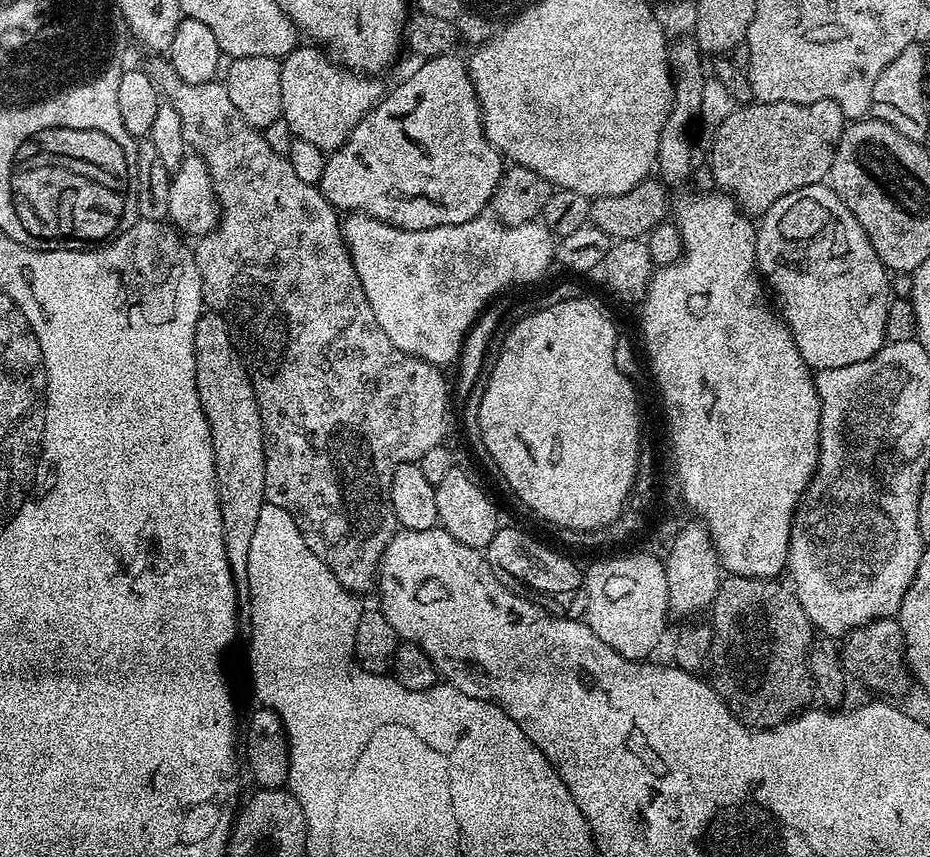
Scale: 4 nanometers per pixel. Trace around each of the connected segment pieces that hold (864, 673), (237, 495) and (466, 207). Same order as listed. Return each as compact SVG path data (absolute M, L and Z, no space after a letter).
M896 618L875 620L849 632L840 644L840 663L849 677L857 676L866 687L884 698L904 698L914 684L904 656L904 635Z
M208 310L198 318L198 326L194 330L194 350L196 389L210 426L210 447L214 450L216 493L222 510L222 542L226 542L226 562L232 571L232 585L236 587L236 603L244 606L250 598L250 542L254 538L254 525L258 522L258 510L262 510L266 503L264 427L252 379L248 377L248 367L240 357L226 322L218 313Z
M449 54L418 64L354 126L348 141L328 156L318 187L341 213L369 216L406 230L430 230L470 222L489 207L506 171L506 160L486 138L480 103L465 61Z

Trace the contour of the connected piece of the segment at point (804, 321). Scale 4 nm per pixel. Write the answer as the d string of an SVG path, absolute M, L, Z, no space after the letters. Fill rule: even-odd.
M827 183L802 186L802 190L794 190L778 198L778 202L774 202L774 206L770 206L770 210L759 217L756 229L756 267L767 287L776 291L782 319L798 346L798 354L802 354L809 368L819 370L854 366L854 362L866 362L866 358L884 347L890 273L878 254L874 254L870 238L866 238L854 214L846 210L844 203Z

